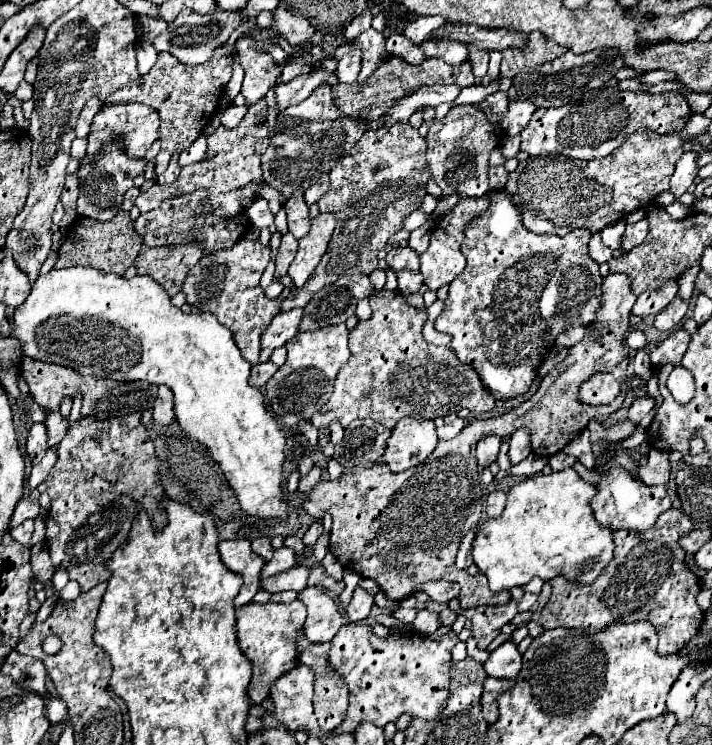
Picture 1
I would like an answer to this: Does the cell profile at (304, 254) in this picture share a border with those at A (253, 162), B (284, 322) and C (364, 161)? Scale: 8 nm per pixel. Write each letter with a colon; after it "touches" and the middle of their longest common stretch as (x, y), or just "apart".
A: apart
B: apart
C: touches (327, 246)

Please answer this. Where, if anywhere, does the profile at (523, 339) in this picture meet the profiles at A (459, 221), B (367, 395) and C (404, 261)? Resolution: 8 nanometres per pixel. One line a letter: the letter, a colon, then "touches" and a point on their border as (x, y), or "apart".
A: touches (463, 237)
B: touches (462, 362)
C: apart

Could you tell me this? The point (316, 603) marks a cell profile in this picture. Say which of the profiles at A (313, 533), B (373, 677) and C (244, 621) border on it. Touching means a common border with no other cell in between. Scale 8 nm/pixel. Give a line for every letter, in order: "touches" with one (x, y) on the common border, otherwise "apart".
A: apart
B: touches (337, 632)
C: touches (306, 611)

